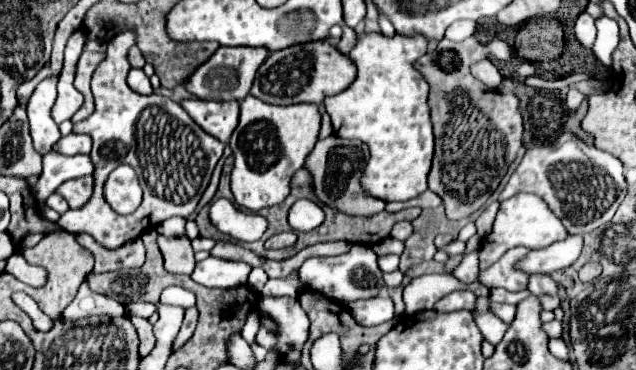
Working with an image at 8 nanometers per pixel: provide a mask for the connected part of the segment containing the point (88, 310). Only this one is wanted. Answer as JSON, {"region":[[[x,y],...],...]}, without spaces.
{"region":[[[85,280],[79,287],[75,299],[62,313],[64,321],[76,321],[87,316],[123,316],[125,306],[108,296],[95,294],[89,290]]]}

